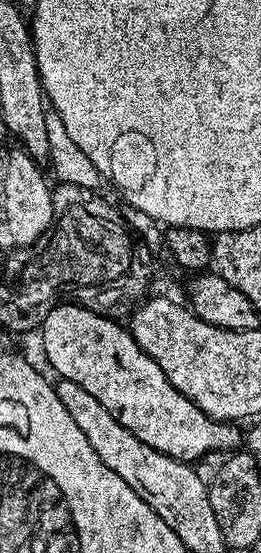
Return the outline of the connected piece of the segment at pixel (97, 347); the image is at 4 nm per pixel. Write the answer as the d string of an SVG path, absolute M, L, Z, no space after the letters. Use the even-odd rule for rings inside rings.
M60 305L41 324L41 349L49 365L62 381L79 383L87 395L95 395L135 439L143 439L147 447L155 447L176 461L196 463L220 449L233 451L242 444L243 433L238 426L213 421L191 399L171 387L167 375L159 371L159 363L151 359L135 343L124 324L116 325L112 316L84 309L82 305Z

